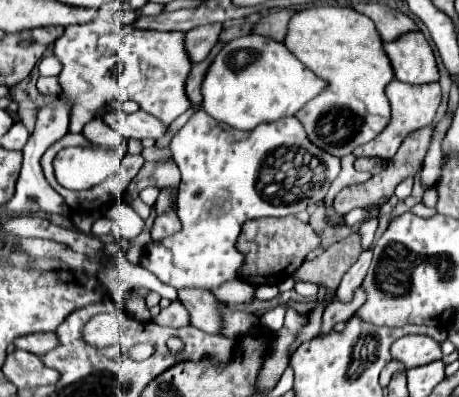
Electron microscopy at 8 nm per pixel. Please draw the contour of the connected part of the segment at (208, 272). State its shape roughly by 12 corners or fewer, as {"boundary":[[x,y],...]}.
{"boundary":[[297,118],[173,134],[183,228],[141,264],[177,290],[237,280],[251,218],[325,198],[341,160]]}

